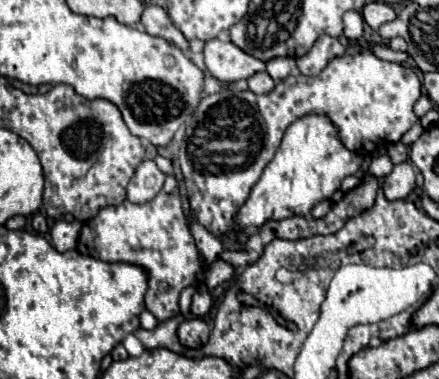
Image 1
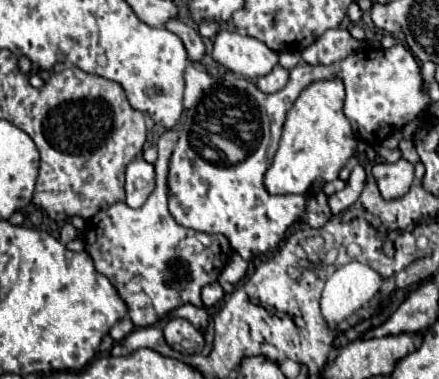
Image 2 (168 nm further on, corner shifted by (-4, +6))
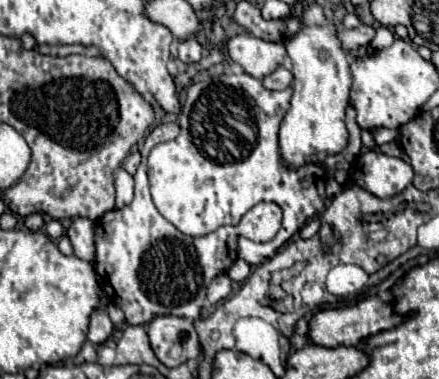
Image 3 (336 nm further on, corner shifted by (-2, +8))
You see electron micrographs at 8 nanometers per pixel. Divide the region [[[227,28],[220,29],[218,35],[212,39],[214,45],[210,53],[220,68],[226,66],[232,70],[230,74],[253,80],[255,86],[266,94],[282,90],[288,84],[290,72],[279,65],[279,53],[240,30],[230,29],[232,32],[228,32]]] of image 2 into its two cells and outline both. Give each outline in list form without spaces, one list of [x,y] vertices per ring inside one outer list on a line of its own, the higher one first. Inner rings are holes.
[[[228,27],[220,29],[213,40],[211,56],[220,68],[226,66],[234,76],[251,79],[253,82],[279,65],[279,53],[268,48],[264,42],[245,35],[240,30]]]
[[[277,65],[272,68],[272,71],[254,81],[255,86],[266,94],[279,92],[288,84],[290,72],[282,65]]]

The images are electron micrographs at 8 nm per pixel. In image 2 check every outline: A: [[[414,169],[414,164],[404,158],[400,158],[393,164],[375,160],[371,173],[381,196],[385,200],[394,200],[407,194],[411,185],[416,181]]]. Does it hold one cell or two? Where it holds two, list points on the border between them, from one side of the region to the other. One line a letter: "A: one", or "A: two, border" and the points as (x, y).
A: one

